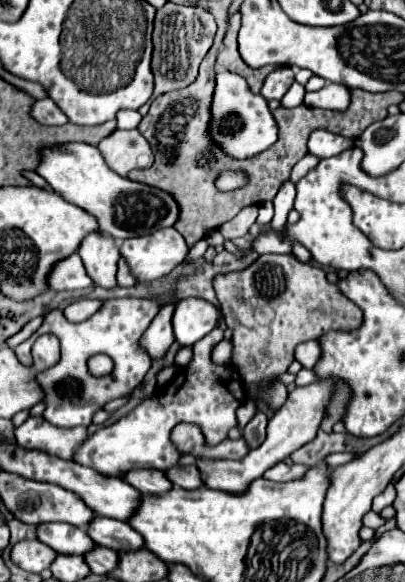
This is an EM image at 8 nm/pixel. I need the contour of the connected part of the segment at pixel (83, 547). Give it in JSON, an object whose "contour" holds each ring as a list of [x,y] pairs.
{"contour":[[[65,523],[37,525],[37,539],[63,555],[83,555],[95,547],[91,537],[83,529]]]}

